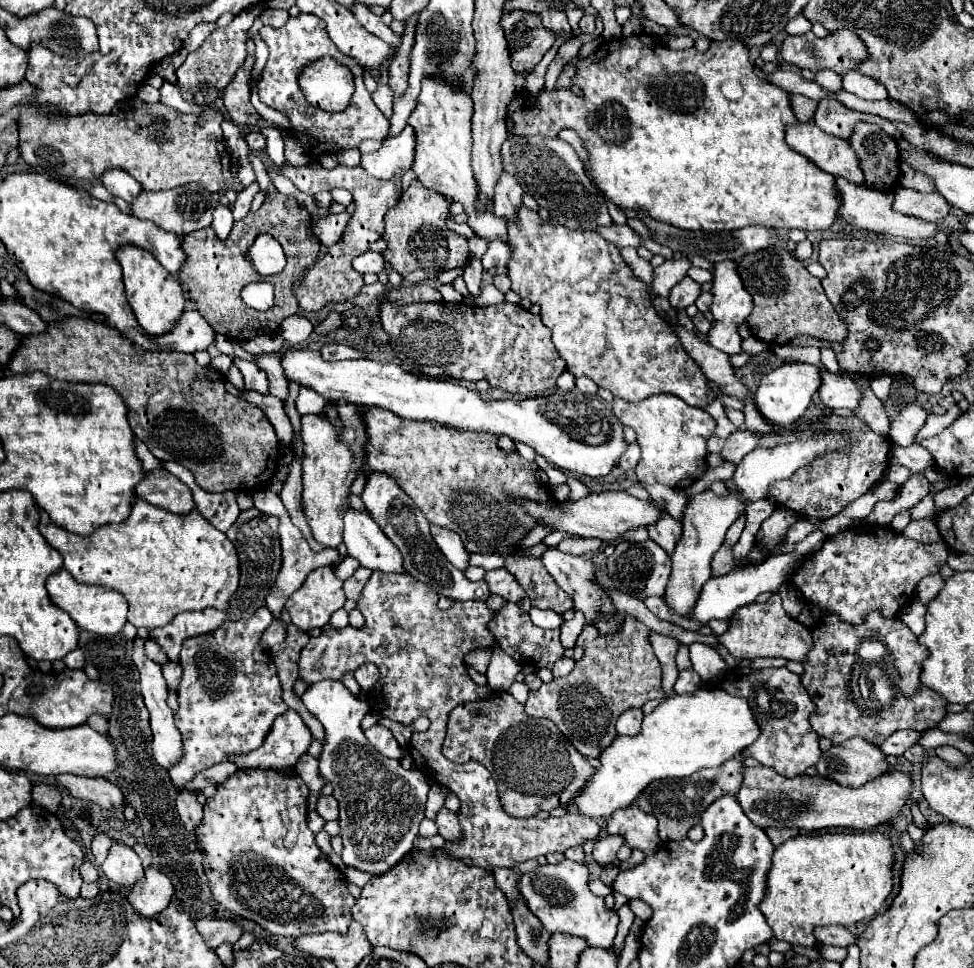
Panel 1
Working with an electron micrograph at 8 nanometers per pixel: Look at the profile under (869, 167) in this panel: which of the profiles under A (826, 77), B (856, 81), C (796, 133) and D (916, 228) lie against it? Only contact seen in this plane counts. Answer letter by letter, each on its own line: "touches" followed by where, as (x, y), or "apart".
A: apart
B: apart
C: touches (859, 162)
D: touches (877, 188)

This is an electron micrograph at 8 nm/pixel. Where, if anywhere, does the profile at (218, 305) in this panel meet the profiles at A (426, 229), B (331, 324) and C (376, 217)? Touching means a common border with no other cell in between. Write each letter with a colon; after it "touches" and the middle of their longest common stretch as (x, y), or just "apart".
A: touches (417, 282)
B: touches (328, 314)
C: touches (327, 302)

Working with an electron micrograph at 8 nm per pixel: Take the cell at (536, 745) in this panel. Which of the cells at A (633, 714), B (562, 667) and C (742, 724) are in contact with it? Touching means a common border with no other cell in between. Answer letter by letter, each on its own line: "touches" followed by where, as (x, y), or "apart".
A: apart
B: apart
C: touches (581, 788)

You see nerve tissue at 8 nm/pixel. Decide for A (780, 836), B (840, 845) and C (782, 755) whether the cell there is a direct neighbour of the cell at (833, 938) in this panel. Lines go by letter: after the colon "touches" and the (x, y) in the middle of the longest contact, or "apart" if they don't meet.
A: apart
B: touches (828, 925)
C: apart

